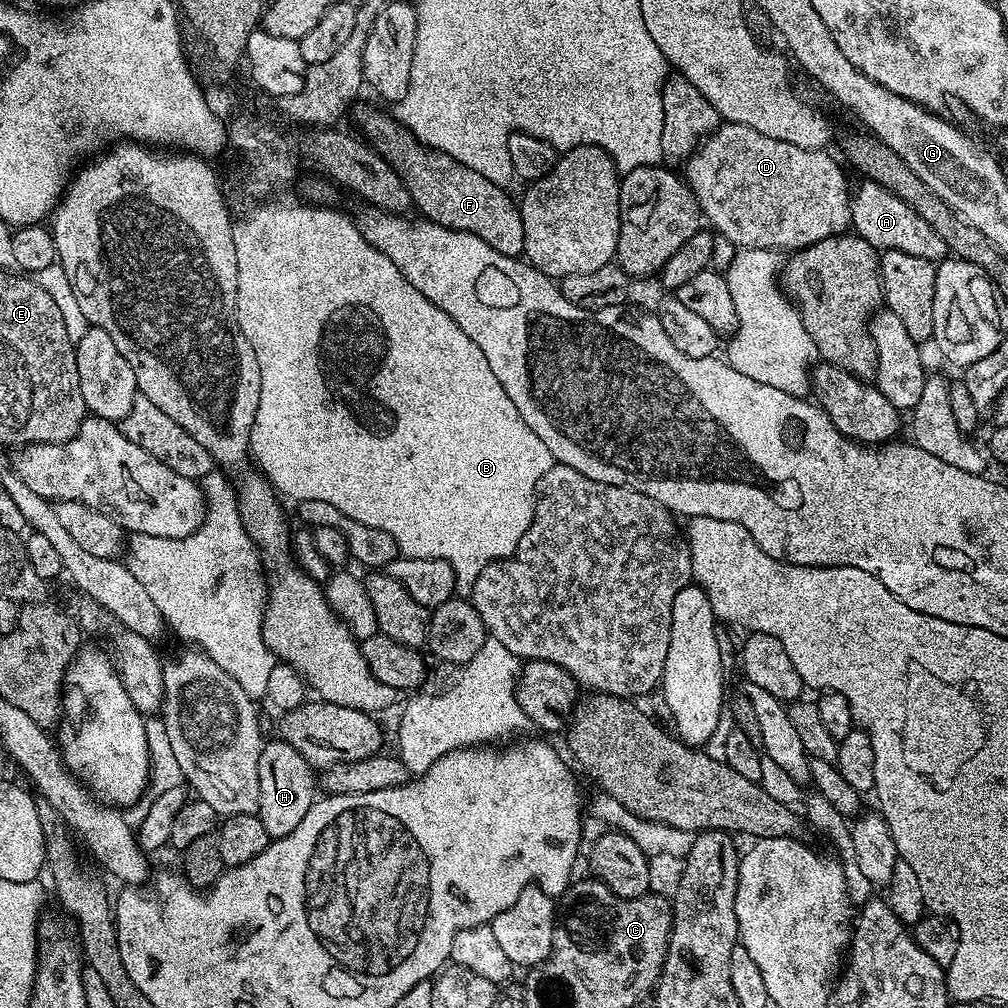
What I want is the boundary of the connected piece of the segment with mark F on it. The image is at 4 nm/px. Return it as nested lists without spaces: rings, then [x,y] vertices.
[[[380,112],[374,113],[365,122],[364,132],[367,143],[371,144],[388,161],[391,168],[400,175],[402,182],[408,187],[408,193],[412,196],[415,211],[420,211],[417,213],[423,219],[433,220],[435,224],[441,224],[444,228],[474,234],[478,238],[482,238],[482,242],[494,246],[494,250],[498,250],[498,254],[519,257],[523,253],[524,231],[522,230],[520,210],[517,201],[511,200],[505,189],[490,182],[490,178],[482,178],[482,174],[478,170],[470,170],[470,166],[450,158],[446,153],[431,151],[425,144],[420,143],[419,139],[413,136],[407,128],[403,127],[395,115],[383,116]]]

